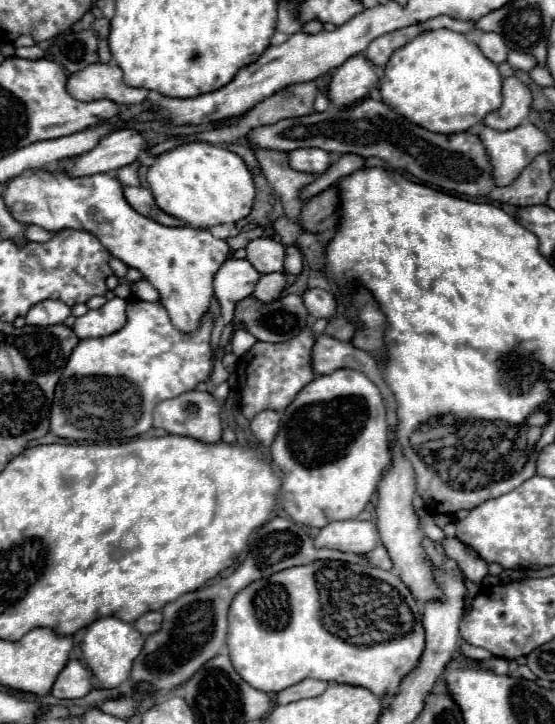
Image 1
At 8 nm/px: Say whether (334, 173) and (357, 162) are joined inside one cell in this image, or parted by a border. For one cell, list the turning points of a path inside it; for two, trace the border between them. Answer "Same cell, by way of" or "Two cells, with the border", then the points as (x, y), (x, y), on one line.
Same cell, by way of (344, 166)

